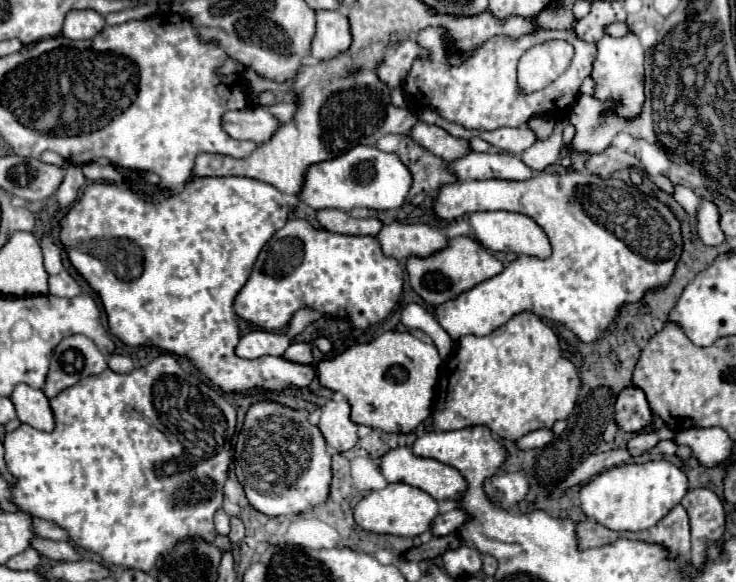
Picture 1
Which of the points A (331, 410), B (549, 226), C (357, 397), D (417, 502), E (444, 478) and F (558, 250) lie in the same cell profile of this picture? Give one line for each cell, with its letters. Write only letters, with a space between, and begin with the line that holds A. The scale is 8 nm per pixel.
A
B F
C
D
E

